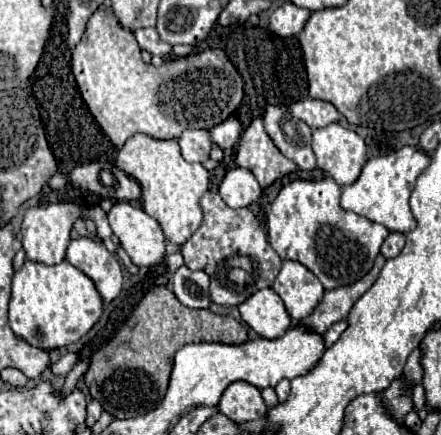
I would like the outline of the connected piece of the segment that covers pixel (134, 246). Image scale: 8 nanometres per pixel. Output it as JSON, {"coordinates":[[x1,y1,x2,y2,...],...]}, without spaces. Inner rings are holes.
{"coordinates":[[116,202,108,212,108,220,134,264,148,268,162,262,166,254,164,232,138,204]]}

